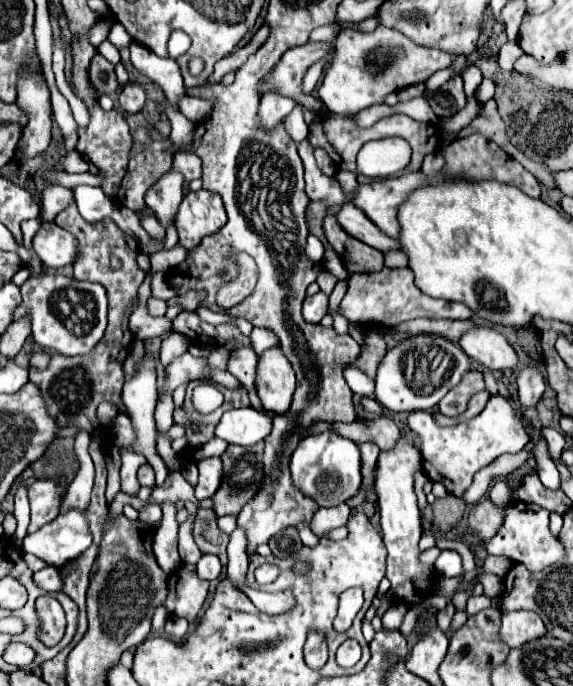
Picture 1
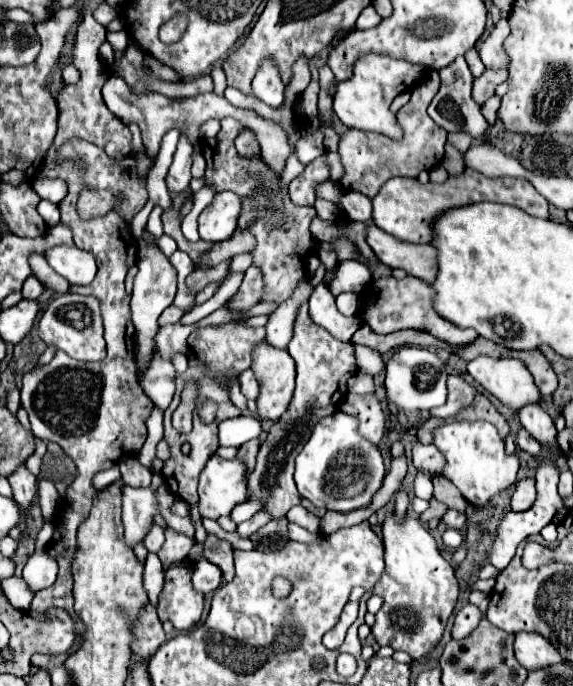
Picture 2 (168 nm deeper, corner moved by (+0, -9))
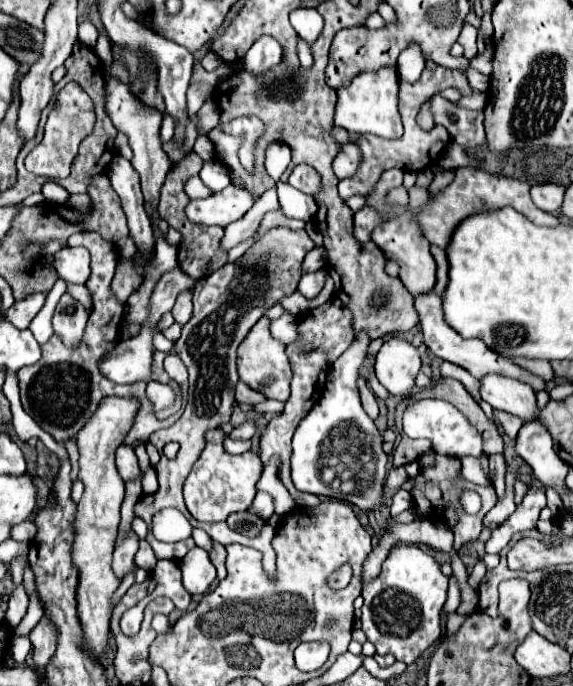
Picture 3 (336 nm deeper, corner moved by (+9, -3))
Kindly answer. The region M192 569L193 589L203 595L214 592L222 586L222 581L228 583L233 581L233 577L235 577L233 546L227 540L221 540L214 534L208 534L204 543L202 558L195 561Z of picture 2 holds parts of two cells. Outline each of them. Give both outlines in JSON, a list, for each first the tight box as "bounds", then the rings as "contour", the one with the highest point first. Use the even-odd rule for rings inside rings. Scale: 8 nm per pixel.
[{"bounds":[202,534,235,583],"contour":[[[208,534],[202,557],[221,569],[222,581],[226,583],[233,581],[235,577],[234,548],[227,540],[221,540],[214,534]]]},{"bounds":[192,558,222,595],"contour":[[[200,558],[192,566],[193,589],[200,594],[206,595],[214,592],[222,586],[222,572],[216,564],[209,562],[206,558]]]}]

